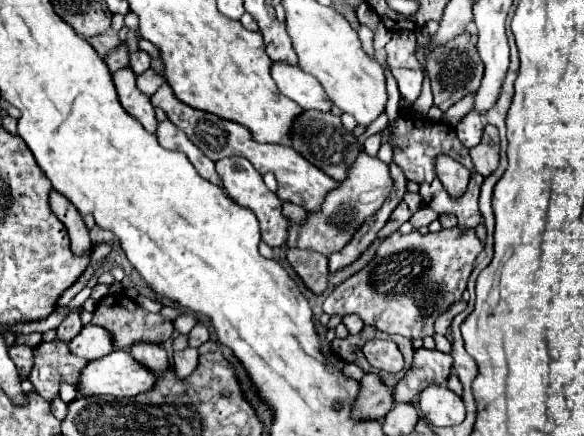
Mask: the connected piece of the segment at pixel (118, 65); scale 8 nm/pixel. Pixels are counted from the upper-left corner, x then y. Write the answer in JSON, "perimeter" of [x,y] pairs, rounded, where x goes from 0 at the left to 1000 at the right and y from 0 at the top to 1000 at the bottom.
{"perimeter":[[[204,101],[200,110],[187,115],[180,128],[176,128],[180,147],[187,151],[187,165],[197,170],[200,161],[207,161],[211,151],[221,151],[221,115],[217,115],[217,101]]]}

